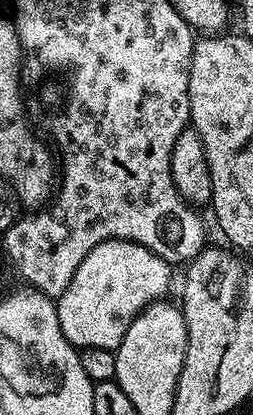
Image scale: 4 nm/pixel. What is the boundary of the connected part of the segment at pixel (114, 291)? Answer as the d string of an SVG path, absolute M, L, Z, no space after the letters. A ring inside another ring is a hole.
M104 240L71 278L67 290L56 297L59 326L73 347L82 350L101 347L116 350L131 322L151 304L158 303L169 288L170 261L130 240Z

